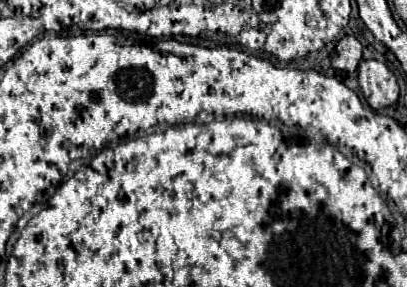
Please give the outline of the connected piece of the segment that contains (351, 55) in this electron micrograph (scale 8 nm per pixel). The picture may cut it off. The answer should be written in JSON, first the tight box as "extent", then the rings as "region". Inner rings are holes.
{"extent":[331,35,363,73],"region":[[[345,35],[337,45],[335,45],[335,51],[333,51],[333,57],[331,57],[331,65],[333,69],[337,71],[347,71],[347,73],[353,73],[361,61],[361,55],[363,55],[363,47],[361,43],[355,39],[355,37],[349,37]]]}

